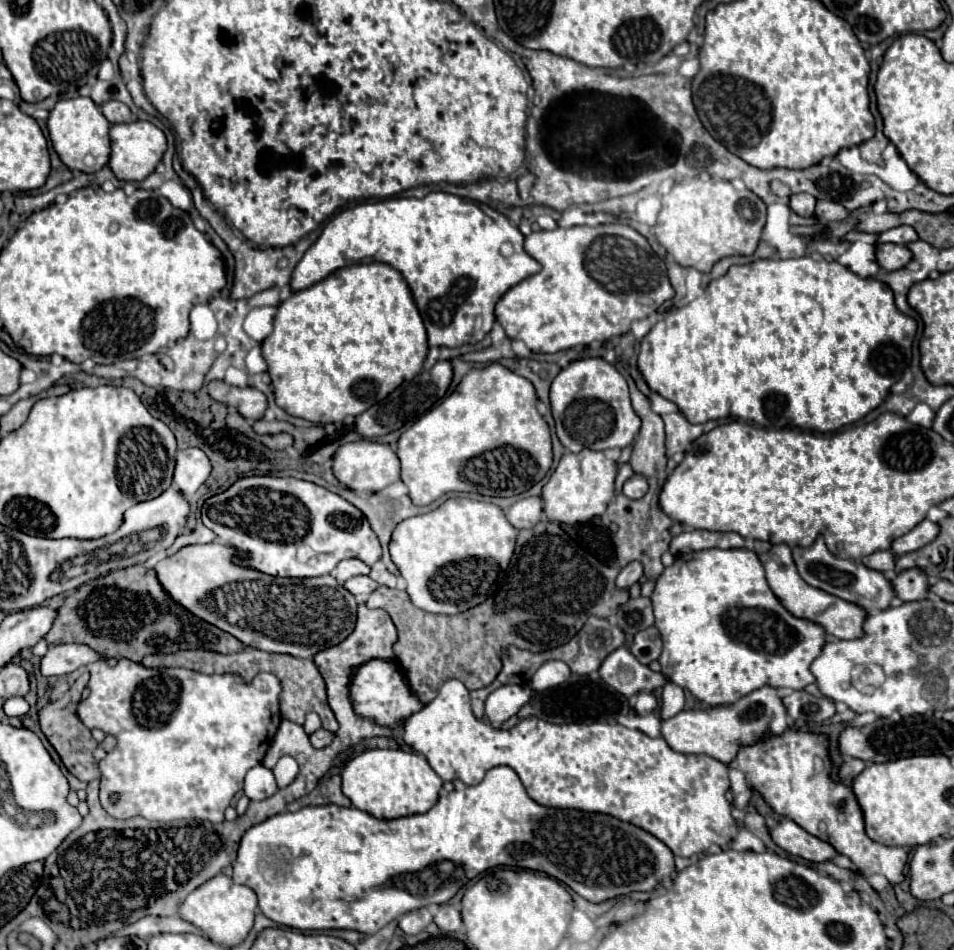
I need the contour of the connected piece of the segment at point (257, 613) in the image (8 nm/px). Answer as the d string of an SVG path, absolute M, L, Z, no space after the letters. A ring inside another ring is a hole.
M214 540L210 544L190 544L180 548L176 554L162 558L154 566L154 572L164 592L172 598L172 602L184 606L200 620L232 634L244 646L252 646L264 652L312 658L320 650L340 644L354 630L356 600L330 574L318 578L278 578L250 568L240 568L232 564L232 556L240 556L240 552L236 552L236 548L228 548L220 540Z

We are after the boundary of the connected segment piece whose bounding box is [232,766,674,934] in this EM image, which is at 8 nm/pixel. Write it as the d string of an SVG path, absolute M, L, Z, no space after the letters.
M496 766L492 770L486 772L484 780L476 786L464 786L452 792L442 792L438 802L426 812L426 814L414 814L414 816L406 816L406 818L396 818L396 820L378 820L358 808L342 808L336 804L324 804L324 806L304 806L298 812L282 812L276 816L270 816L268 820L252 826L250 830L244 832L242 840L240 840L240 848L238 848L238 856L232 864L232 880L234 884L242 884L248 886L250 890L256 892L258 896L258 908L262 910L262 914L270 920L274 920L276 924L284 924L296 930L332 930L332 928L348 928L348 930L358 930L364 934L372 934L378 932L380 928L384 928L384 924L396 920L398 916L428 906L428 904L444 904L448 902L466 882L470 882L472 878L476 878L480 872L494 868L494 866L516 866L516 868L528 868L534 872L544 872L564 884L568 884L576 894L580 894L582 898L590 900L590 902L604 902L608 898L620 896L620 894L630 894L636 890L652 890L662 878L670 876L674 872L674 856L670 852L670 848L660 842L656 836L648 834L646 830L618 820L614 816L608 814L598 814L598 812L582 812L582 810L564 810L564 808L550 808L550 806L542 806L538 802L534 802L528 792L524 790L518 774L508 768L508 766Z

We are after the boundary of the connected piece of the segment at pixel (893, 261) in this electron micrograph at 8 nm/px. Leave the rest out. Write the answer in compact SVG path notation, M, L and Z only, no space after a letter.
M876 244L876 262L884 270L900 270L912 260L912 252L900 244Z

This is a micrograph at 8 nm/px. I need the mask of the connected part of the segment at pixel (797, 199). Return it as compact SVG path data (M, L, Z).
M794 194L790 196L790 208L800 216L814 216L816 198L812 194Z

